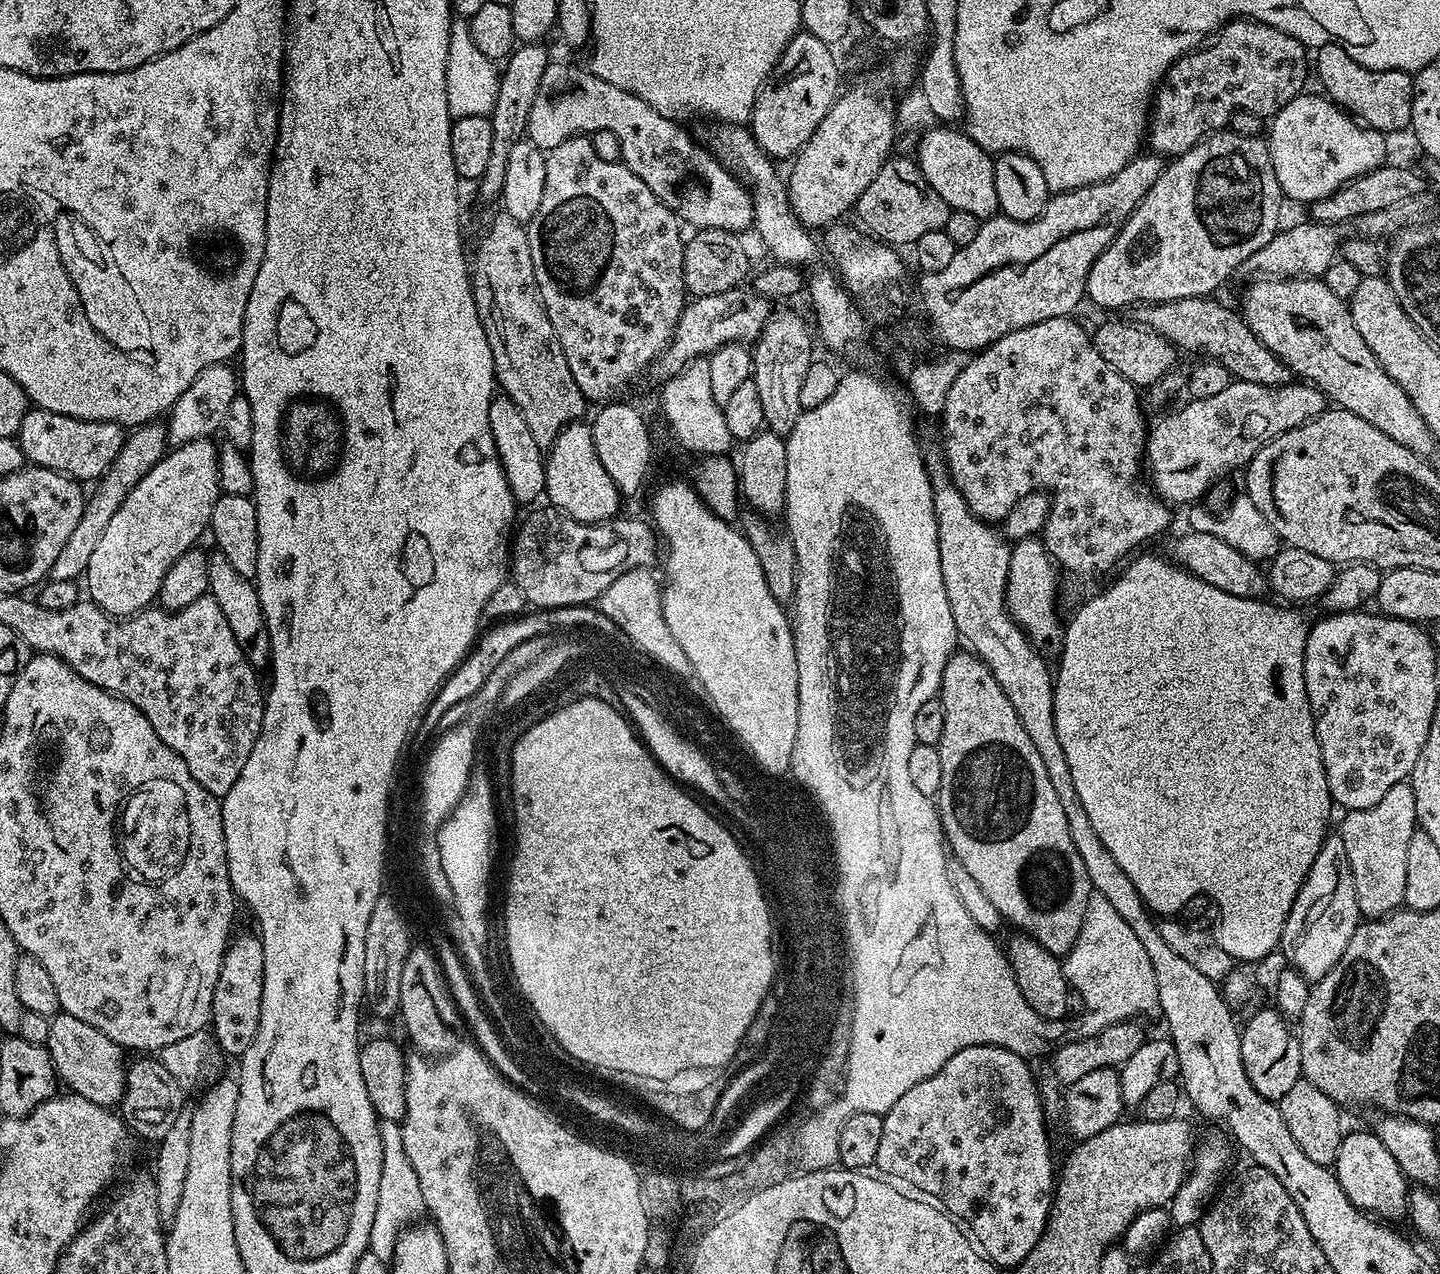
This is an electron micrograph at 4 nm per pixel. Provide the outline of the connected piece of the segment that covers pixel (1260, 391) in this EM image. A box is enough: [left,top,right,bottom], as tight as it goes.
[1146,379,1326,505]

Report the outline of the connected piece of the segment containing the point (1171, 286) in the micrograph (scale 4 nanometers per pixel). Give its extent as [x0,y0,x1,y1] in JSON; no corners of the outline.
[1086,130,1282,308]

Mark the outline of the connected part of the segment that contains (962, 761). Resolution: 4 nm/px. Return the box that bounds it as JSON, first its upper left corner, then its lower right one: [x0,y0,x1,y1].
[938,650,1094,958]

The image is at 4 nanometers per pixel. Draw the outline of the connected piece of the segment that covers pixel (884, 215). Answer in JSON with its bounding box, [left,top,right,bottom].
[854,155,949,246]

